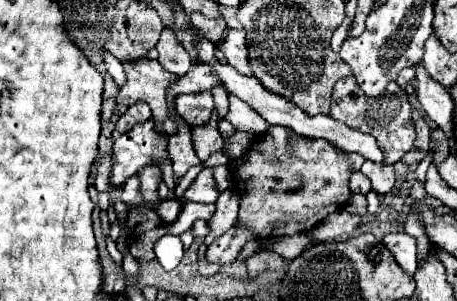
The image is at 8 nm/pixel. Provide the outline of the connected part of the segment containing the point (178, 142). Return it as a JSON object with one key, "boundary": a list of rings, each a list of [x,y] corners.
{"boundary":[[[182,121],[180,131],[172,137],[168,137],[168,155],[172,159],[172,167],[174,167],[174,181],[178,185],[178,181],[186,175],[186,171],[194,165],[200,165],[200,159],[196,157],[194,149],[192,149],[192,139],[190,139],[190,131],[188,125]]]}

